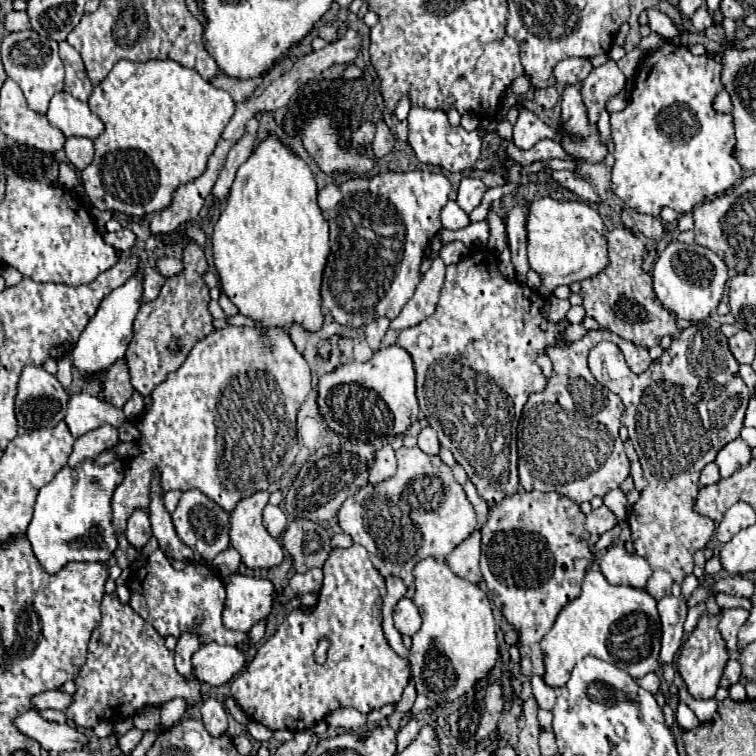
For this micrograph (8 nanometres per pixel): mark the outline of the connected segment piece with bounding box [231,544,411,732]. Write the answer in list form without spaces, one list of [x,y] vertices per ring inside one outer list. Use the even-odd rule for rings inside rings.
[[[353,544],[351,548],[343,550],[335,548],[323,566],[323,574],[325,580],[313,612],[293,610],[279,626],[279,630],[257,650],[249,666],[231,684],[231,696],[235,698],[235,702],[251,720],[261,722],[269,730],[303,732],[321,722],[329,712],[347,706],[369,714],[375,708],[399,702],[409,682],[411,668],[407,660],[401,660],[401,656],[389,646],[383,636],[381,602],[385,594],[385,580],[373,568],[367,550],[361,544]],[[321,636],[327,636],[331,640],[331,648],[325,664],[313,664],[313,652]]]

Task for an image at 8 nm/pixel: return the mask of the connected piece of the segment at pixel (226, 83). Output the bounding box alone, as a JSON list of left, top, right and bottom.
[213,72,267,102]

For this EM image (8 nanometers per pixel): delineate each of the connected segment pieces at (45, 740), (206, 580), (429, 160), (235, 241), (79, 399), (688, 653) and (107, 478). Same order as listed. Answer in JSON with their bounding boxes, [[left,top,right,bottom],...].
[[15,710,87,752],[129,550,247,644],[409,106,497,172],[211,136,329,332],[65,392,125,438],[677,614,727,700],[25,460,123,574]]

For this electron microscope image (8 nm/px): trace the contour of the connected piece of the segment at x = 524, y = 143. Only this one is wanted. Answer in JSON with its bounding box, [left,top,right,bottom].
[513,108,565,150]

